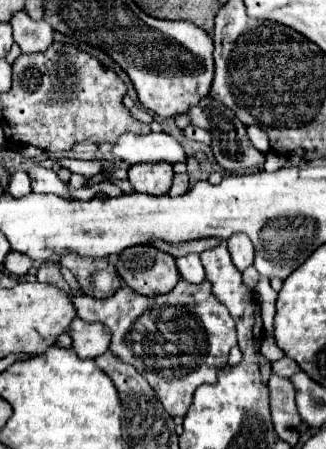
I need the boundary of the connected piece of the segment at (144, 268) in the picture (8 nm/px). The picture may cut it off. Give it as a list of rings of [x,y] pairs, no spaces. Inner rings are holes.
[[[131,246],[117,258],[117,274],[139,294],[167,294],[181,280],[175,258],[153,246]]]

